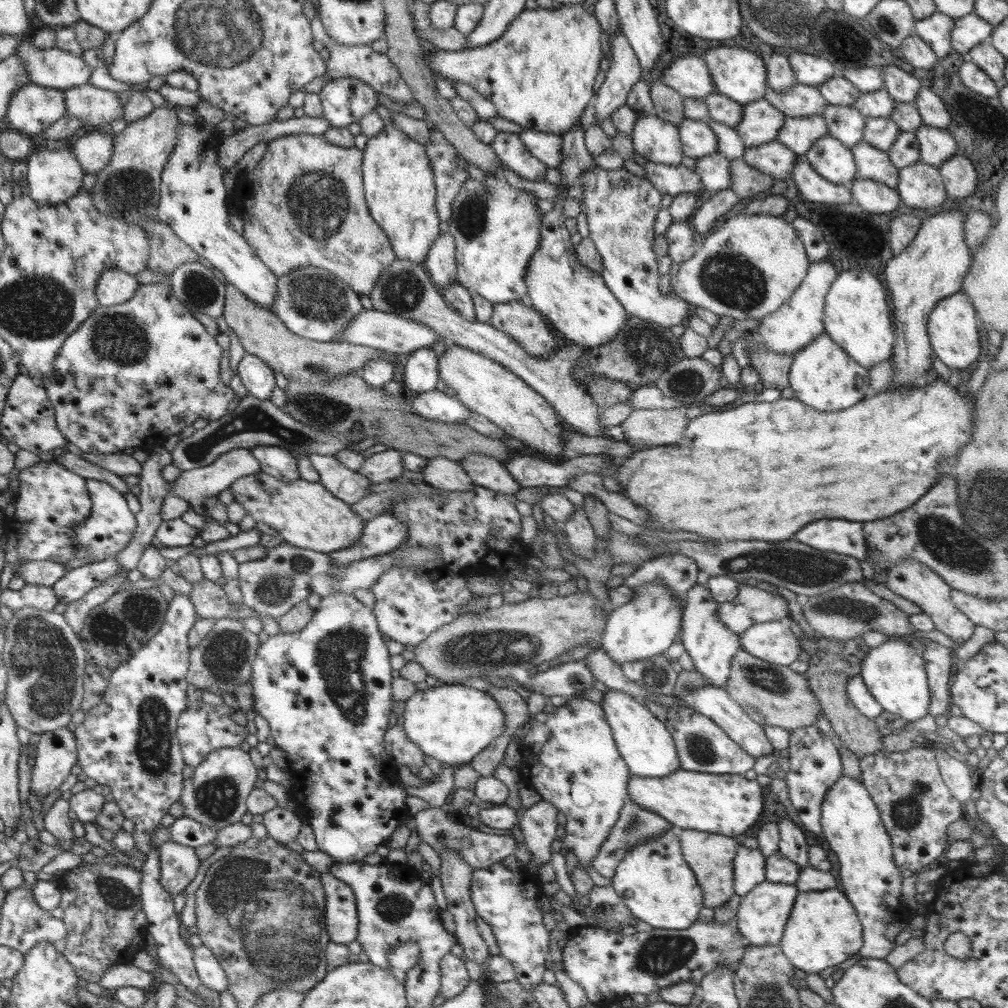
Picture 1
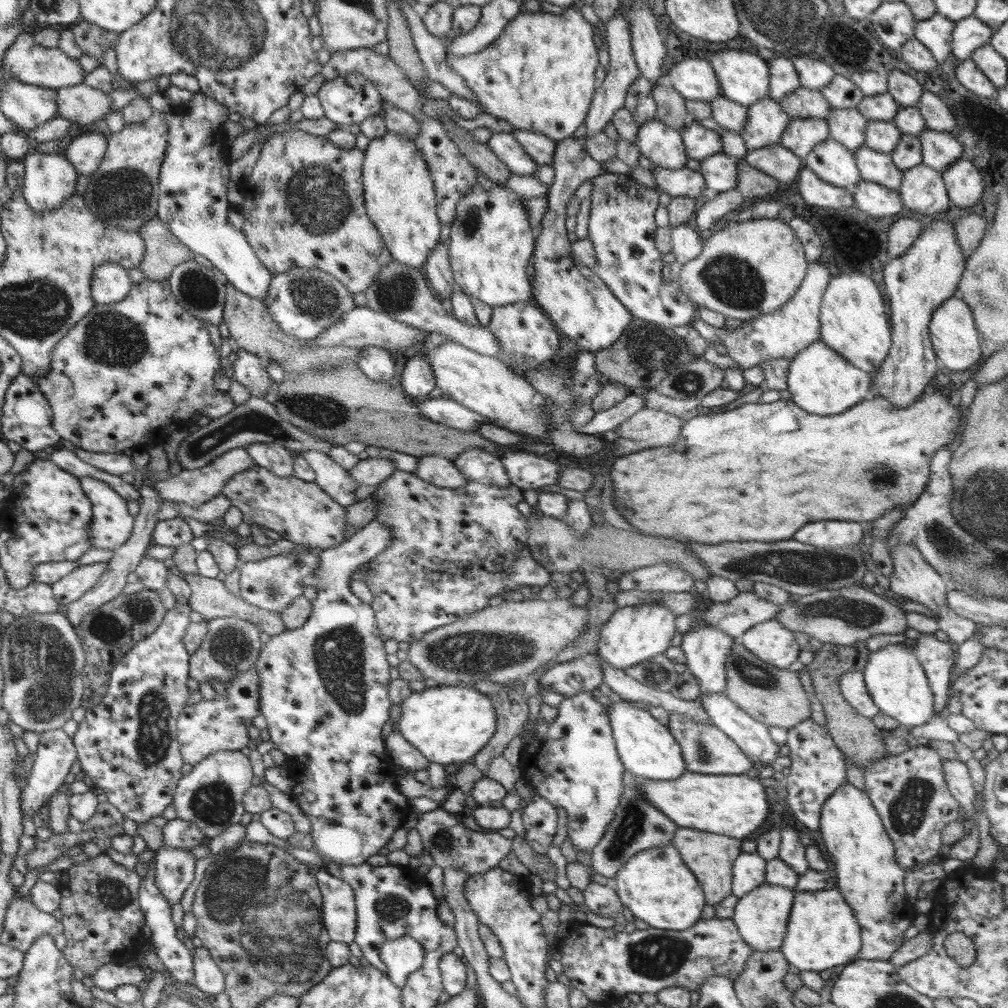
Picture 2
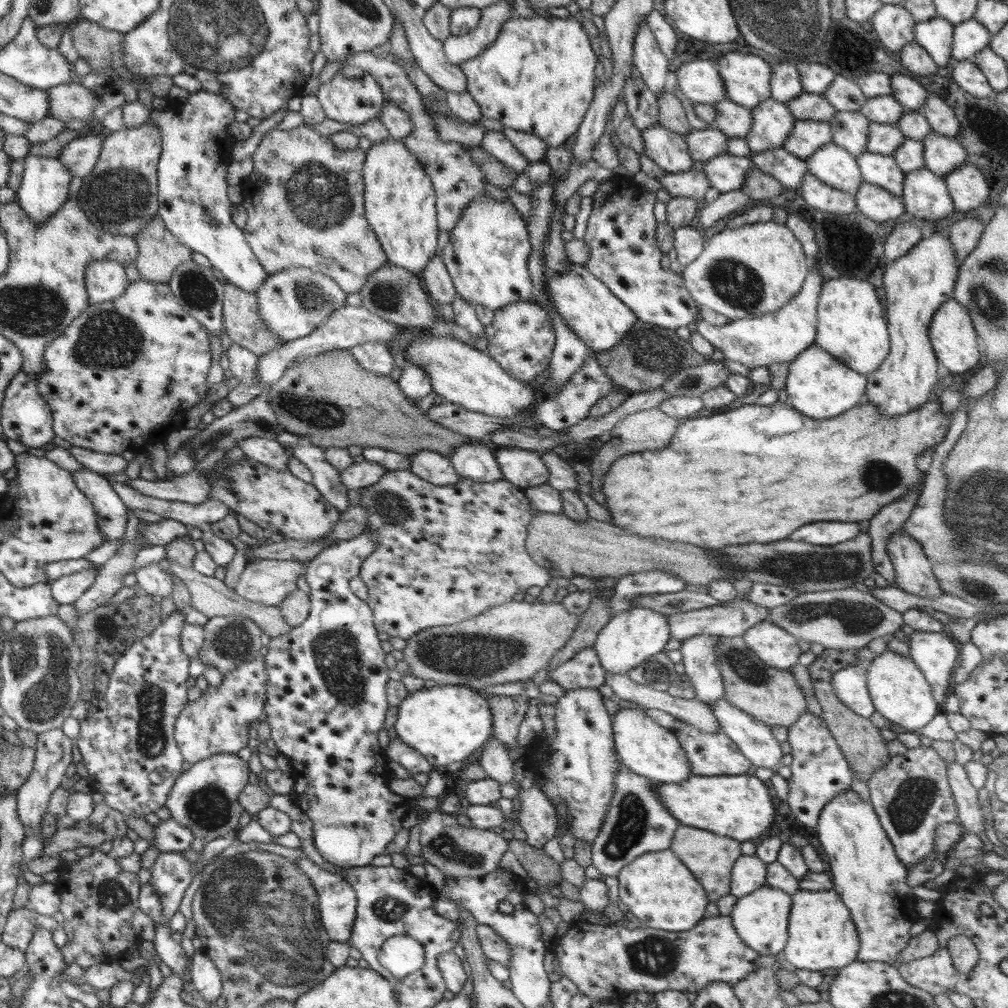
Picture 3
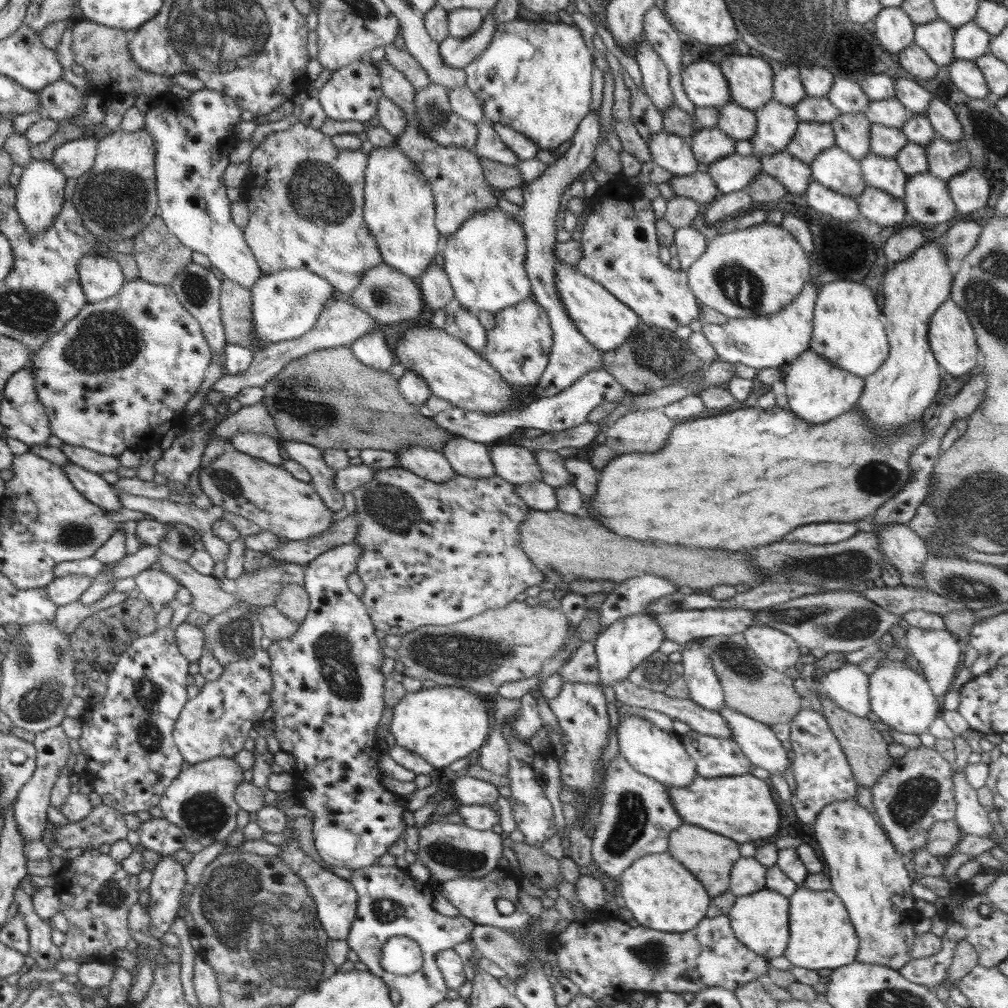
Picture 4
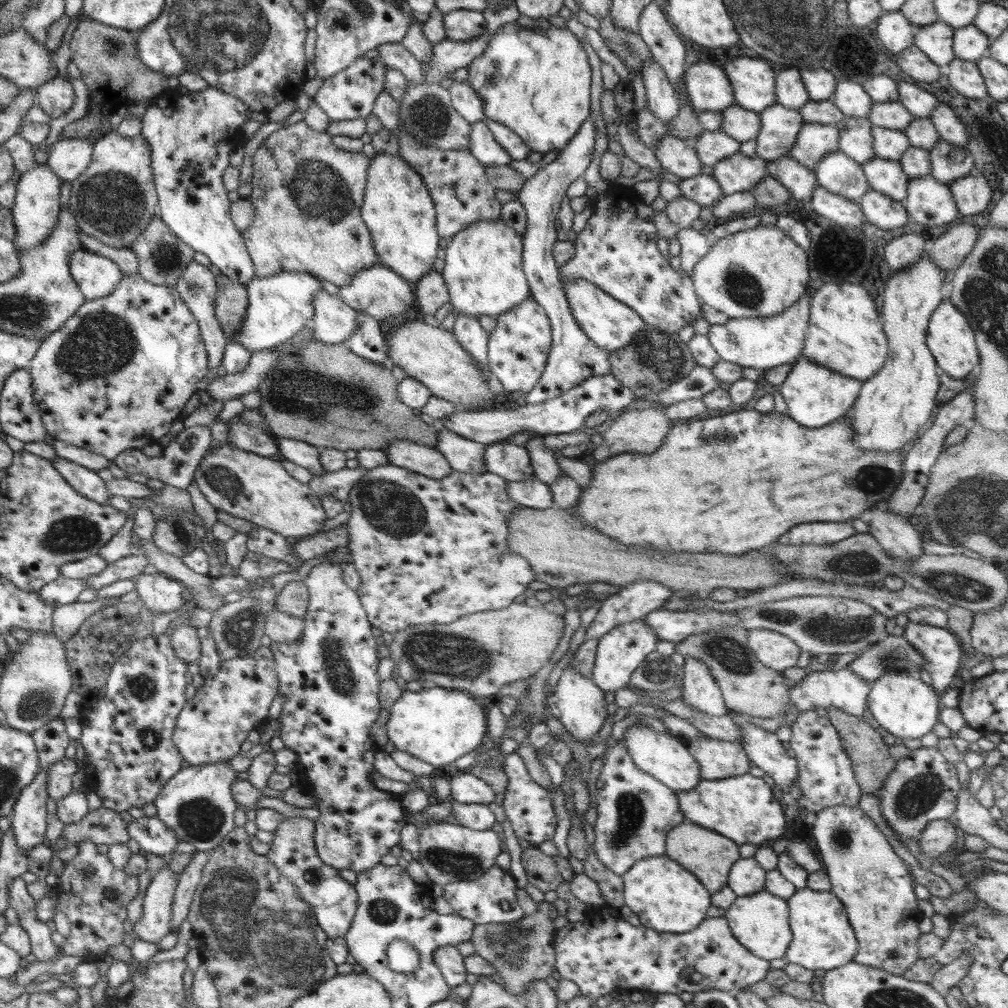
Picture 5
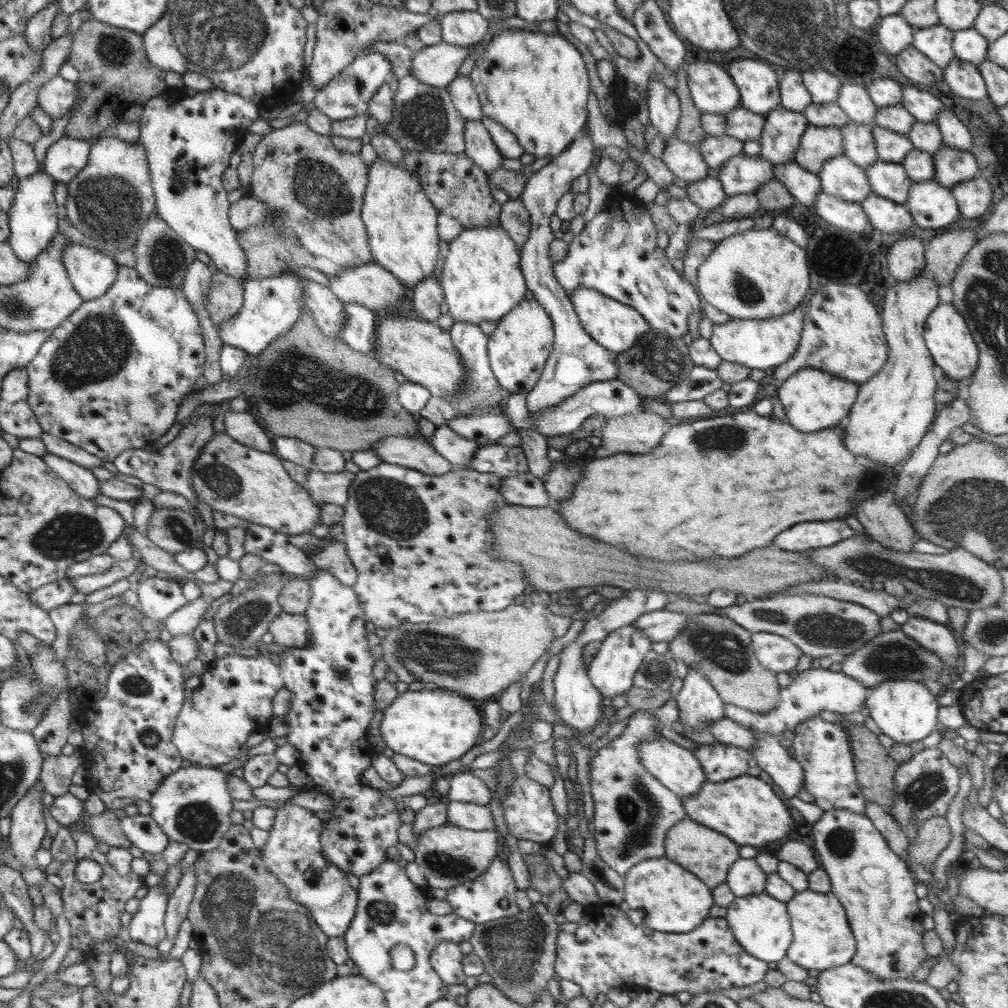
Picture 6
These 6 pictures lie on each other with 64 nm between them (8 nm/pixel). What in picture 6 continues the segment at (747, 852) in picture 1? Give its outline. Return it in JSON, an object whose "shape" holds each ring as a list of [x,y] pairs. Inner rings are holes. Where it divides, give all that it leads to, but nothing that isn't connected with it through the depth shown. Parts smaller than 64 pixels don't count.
{"shape":[[[739,858],[730,866],[726,884],[736,897],[747,897],[764,893],[767,874],[761,866],[749,858]]]}

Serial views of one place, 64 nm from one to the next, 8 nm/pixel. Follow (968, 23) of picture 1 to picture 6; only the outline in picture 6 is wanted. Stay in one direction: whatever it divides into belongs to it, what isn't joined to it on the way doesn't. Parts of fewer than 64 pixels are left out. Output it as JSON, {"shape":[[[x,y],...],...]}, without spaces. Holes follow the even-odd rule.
{"shape":[[[973,27],[954,32],[952,49],[955,58],[976,65],[987,58],[988,46],[986,38]]]}

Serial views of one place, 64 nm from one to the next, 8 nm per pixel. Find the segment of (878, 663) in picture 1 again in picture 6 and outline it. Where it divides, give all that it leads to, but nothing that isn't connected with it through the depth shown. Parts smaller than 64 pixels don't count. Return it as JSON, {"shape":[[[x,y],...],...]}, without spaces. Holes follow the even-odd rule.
{"shape":[[[910,679],[881,682],[869,690],[864,703],[883,734],[890,736],[895,743],[910,745],[941,729],[938,720],[939,702],[924,683]]]}

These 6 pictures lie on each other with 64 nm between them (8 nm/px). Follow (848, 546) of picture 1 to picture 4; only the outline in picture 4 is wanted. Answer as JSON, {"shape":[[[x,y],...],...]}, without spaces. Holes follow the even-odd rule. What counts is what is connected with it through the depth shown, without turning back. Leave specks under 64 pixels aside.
{"shape":[[[822,522],[822,524],[798,526],[790,534],[786,534],[786,538],[782,538],[782,541],[828,545],[846,541],[848,538],[854,537],[857,532],[855,523]]]}

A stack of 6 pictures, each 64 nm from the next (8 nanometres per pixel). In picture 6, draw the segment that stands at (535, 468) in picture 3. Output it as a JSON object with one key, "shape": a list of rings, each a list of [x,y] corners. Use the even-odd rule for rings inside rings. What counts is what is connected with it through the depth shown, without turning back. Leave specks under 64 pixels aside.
{"shape":[[[490,444],[480,446],[473,454],[470,469],[481,473],[497,474],[499,477],[518,476],[528,472],[527,458],[519,447]]]}

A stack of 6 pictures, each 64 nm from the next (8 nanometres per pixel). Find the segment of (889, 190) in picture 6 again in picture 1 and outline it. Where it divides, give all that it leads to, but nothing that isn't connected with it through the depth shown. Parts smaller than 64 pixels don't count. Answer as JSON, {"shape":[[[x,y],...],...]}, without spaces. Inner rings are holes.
{"shape":[[[864,140],[850,149],[858,169],[858,177],[886,184],[892,189],[897,188],[900,172],[892,164],[886,151],[874,148]]]}

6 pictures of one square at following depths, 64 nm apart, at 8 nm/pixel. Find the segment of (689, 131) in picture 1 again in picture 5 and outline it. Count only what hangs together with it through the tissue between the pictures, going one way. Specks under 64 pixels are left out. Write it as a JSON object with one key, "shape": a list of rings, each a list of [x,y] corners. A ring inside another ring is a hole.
{"shape":[[[721,129],[702,131],[697,138],[695,151],[703,164],[714,166],[717,162],[739,152],[740,141],[724,134]]]}

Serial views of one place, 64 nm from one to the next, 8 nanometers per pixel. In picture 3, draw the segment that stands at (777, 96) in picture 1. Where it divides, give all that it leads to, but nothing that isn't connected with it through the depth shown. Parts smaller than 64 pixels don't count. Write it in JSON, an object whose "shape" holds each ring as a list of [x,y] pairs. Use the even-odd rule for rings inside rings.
{"shape":[[[802,91],[794,100],[785,104],[797,120],[829,123],[837,112],[824,95],[806,91]]]}

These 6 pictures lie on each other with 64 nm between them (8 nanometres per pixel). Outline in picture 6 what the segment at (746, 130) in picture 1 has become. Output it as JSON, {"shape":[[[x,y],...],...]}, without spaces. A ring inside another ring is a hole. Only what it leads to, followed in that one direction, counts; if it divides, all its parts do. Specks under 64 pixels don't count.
{"shape":[[[778,106],[764,115],[765,124],[757,140],[760,143],[758,156],[774,165],[795,161],[796,149],[801,136],[809,125],[802,113]]]}

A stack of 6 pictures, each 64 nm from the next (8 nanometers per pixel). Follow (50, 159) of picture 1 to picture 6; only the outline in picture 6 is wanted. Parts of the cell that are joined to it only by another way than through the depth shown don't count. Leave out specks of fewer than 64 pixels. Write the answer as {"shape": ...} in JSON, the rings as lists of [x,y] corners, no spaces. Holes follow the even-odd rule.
{"shape":[[[38,171],[20,179],[14,202],[8,210],[10,236],[7,240],[14,254],[25,263],[33,261],[38,254],[48,248],[58,233],[58,215],[54,199],[54,178],[46,172]]]}

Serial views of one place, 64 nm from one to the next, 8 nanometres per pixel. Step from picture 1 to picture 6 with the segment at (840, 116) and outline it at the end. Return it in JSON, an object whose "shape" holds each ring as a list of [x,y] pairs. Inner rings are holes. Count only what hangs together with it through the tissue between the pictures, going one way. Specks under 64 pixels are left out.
{"shape":[[[850,121],[839,128],[843,138],[843,154],[863,169],[879,159],[871,127]]]}

